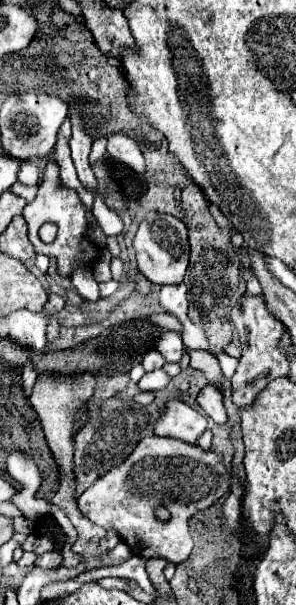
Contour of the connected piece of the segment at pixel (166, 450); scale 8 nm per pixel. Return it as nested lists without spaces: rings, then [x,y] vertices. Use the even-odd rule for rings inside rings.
[[[152,435],[144,437],[118,467],[96,479],[96,483],[78,497],[78,509],[92,523],[114,529],[138,557],[162,557],[172,563],[182,563],[194,547],[188,521],[228,491],[230,471],[224,467],[220,455],[178,439]],[[156,505],[168,509],[168,521],[156,517]]]

